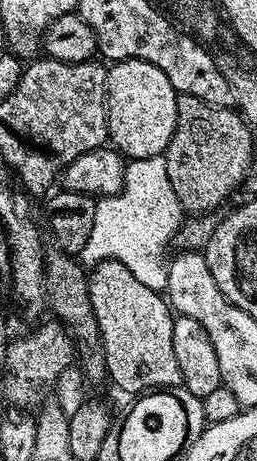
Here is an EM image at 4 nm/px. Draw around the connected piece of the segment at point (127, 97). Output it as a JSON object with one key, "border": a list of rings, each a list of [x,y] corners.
{"border":[[[140,59],[113,62],[106,74],[108,137],[113,147],[130,161],[163,156],[176,131],[178,95],[160,67]]]}

